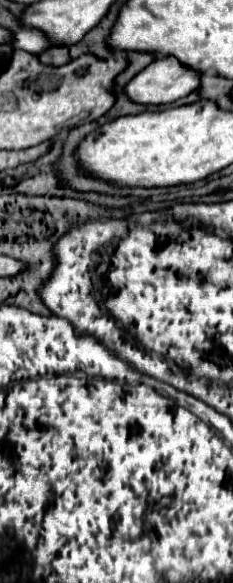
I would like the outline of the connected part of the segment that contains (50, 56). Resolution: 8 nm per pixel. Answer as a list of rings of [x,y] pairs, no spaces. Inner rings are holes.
[[[48,48],[40,54],[40,60],[52,66],[62,66],[68,62],[68,48]]]

